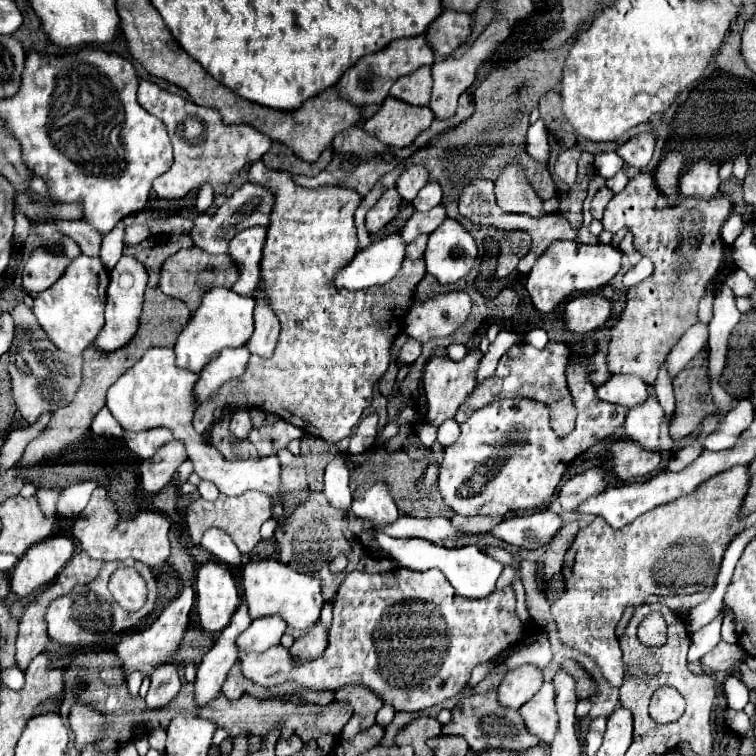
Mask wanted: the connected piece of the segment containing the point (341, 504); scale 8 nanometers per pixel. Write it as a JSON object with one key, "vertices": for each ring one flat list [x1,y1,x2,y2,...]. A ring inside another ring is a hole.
{"vertices":[[332,460,326,466,324,474,324,494,332,508,336,510,348,510,352,502,352,494,348,488,348,468,342,460]]}

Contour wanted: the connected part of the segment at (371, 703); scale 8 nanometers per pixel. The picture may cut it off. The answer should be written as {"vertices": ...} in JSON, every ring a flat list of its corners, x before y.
{"vertices":[[344,686,344,688,338,688,336,690,336,700,338,702,348,702,354,708,352,718,348,720,348,724,340,732,342,740,354,738,356,732,362,732,362,730,368,730,370,726,374,726,374,716,384,704,366,686]]}

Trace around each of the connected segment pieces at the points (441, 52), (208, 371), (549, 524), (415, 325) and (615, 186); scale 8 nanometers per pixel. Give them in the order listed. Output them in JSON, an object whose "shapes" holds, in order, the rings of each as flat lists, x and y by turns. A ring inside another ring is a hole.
{"shapes":[[[442,12,426,30,428,44,438,58,450,56,470,36,472,16,464,12]],[[246,346,222,350,218,354,218,358,214,358,200,372,200,378,194,386,196,404,200,406,208,398,212,398,218,392,218,388,222,388,226,382,240,378,240,374,244,374,244,370,248,366,248,358,250,358,250,350],[210,388,214,388,214,390,210,390]],[[542,510,528,516,506,518,494,530,490,530,496,538,524,546,524,548,538,548,542,546,558,528,562,526,562,518,550,510]],[[466,292,438,294,426,302,414,302,406,316,406,334,420,344,432,338,452,336,468,318,472,300]],[[622,170,622,172,618,172,616,176,612,176,612,178,606,182,606,186,608,186,614,194,618,194,618,192,622,192,622,190,624,190,626,182,628,182,628,176,626,176,626,172]]]}

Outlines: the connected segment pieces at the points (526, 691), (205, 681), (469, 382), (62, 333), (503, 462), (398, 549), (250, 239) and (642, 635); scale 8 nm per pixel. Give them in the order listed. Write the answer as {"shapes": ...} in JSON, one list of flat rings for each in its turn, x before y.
{"shapes":[[[524,664,514,670,508,670,502,682,496,688,498,702,506,708,518,710,524,702,528,702,542,686,540,668,534,664]],[[242,602,236,608,230,624,222,630,222,634,218,636,214,646,204,654,204,658,198,666,198,674,196,674,196,682,194,682,196,706,206,706,208,702,212,702,212,698,218,698,228,670,238,660,236,638,240,632,244,632,250,626,250,622,252,622,252,618,248,616,248,608]],[[472,350,460,362,452,362,448,356,436,356,426,364,426,368,424,368,424,390,426,390,426,398,428,398,426,420,432,426,438,428,446,420,454,418,460,404,468,398,468,394,472,394,472,390,476,386,474,378,476,378,476,368,478,368,480,358,482,358,482,352]],[[80,254,68,264,66,272,58,278,56,284,52,284,48,290,34,298,32,312,36,314,40,326,58,350,70,356,80,356,94,342,94,338,104,326,108,282,110,278,108,270,104,270,104,264,98,258]],[[570,362,566,368,568,376,568,390,572,394,572,402,578,410,576,416,576,426,568,436,558,436,552,430,550,424,550,408,542,402,536,400,526,400,526,398,514,398,514,400,500,400,492,402,490,406,484,406,484,410,478,410,472,414,460,428,460,438,444,448,444,460,440,464,440,480,438,488,444,498,444,502,460,516,506,516,506,514,520,514,520,512,530,512,538,510,544,504,548,504,554,496,554,490,566,472,566,462,572,462,578,454,594,446,598,440,604,440,612,436,624,422,626,418,626,408,608,404,594,394,594,384,588,380,588,364,586,362]],[[374,530,362,532,360,542,374,556,396,560,404,568,418,570,418,572,424,572,424,570,430,570,430,568,442,570,444,576,448,578,448,582,454,586,454,590,462,598,484,598,484,596,492,594,496,590,496,580,498,580,498,576,502,574,502,568,504,568,500,562,486,556,484,550,480,550,474,544,462,546,462,548,446,548,446,546,434,544,430,540,420,540,420,538,412,538,412,540,388,538,388,536,384,536,380,532,374,532]],[[252,226,236,234,236,238,232,238,230,242,228,254,240,268,240,280,232,286,232,290,240,296,252,296,254,288,258,286,264,238,266,238,266,228]],[[650,612,638,626,638,638,646,646,662,646,666,642,666,622,660,612]]]}

